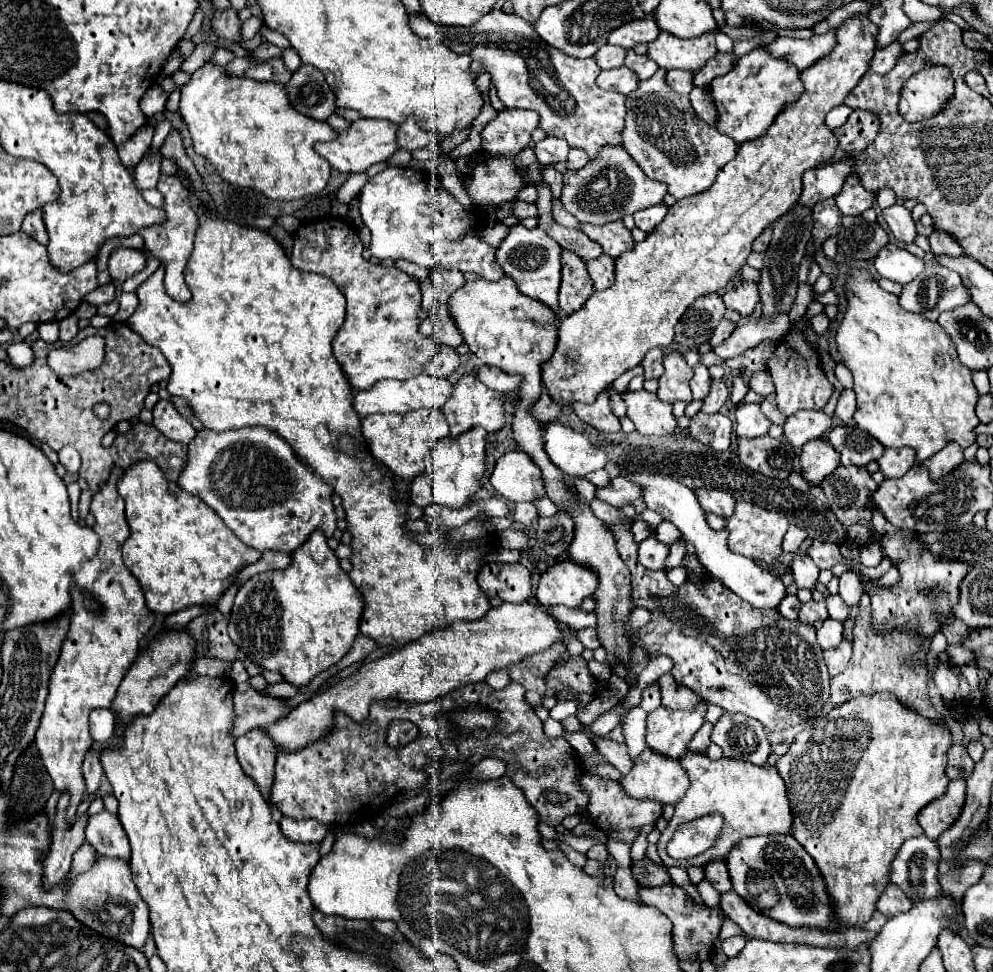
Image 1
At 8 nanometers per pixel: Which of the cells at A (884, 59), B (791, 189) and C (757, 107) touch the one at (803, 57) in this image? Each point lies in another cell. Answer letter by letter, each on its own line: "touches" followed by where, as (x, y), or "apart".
A: apart
B: touches (826, 54)
C: touches (782, 59)

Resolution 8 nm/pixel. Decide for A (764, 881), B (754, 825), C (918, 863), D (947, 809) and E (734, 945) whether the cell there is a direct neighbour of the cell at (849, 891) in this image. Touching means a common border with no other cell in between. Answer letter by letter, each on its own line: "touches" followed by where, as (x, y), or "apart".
A: touches (821, 874)
B: touches (787, 796)
C: touches (898, 852)
D: touches (928, 803)
E: apart

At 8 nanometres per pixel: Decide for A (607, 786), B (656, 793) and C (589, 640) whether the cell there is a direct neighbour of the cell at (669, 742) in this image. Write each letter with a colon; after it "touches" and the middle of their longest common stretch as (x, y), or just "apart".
A: apart
B: touches (661, 754)
C: apart

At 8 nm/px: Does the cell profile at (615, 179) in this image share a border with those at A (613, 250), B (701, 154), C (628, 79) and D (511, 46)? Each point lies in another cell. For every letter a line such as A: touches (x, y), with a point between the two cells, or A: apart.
A: touches (600, 225)
B: touches (642, 170)
C: apart
D: touches (604, 146)

